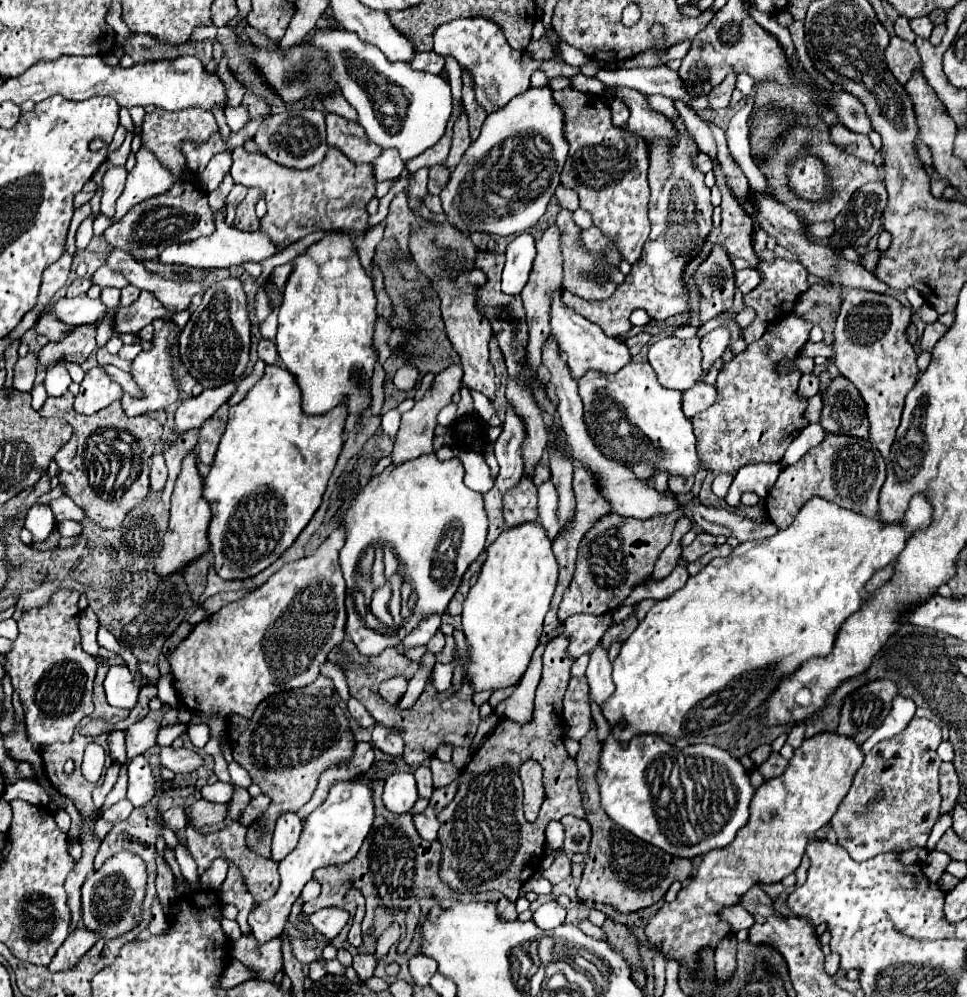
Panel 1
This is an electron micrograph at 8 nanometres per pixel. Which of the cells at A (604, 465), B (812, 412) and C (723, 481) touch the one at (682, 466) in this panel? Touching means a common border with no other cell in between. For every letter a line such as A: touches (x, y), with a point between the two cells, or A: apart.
A: touches (596, 444)
B: apart
C: apart

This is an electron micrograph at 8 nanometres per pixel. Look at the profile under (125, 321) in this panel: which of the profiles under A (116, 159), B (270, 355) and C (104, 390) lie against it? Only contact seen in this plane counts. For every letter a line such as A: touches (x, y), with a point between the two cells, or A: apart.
A: apart
B: apart
C: apart

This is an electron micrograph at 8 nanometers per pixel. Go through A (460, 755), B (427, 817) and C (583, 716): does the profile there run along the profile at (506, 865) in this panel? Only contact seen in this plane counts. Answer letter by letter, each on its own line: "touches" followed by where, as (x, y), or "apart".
A: touches (468, 762)
B: touches (439, 825)
C: touches (562, 707)

